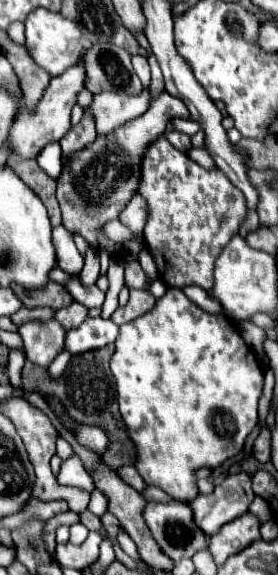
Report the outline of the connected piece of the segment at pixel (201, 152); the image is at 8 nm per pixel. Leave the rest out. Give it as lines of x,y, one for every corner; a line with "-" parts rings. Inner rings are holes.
192,148
188,155
193,161
207,170
217,168
215,162
205,148

